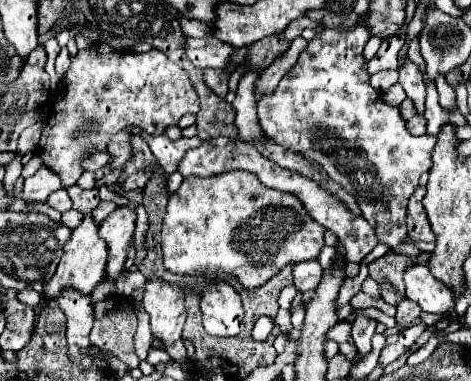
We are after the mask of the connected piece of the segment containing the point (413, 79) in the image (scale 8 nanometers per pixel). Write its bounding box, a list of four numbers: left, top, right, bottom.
[398,55,426,113]

